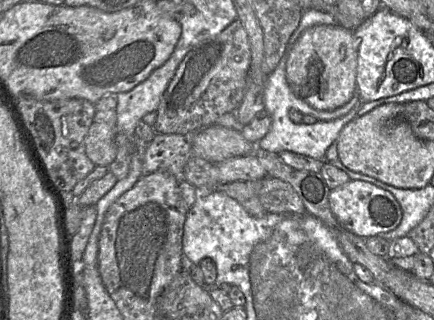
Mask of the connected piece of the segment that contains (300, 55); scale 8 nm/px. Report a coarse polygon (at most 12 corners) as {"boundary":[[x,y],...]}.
{"boundary":[[340,25],[306,29],[287,50],[286,78],[331,111],[356,91],[357,42]]}

